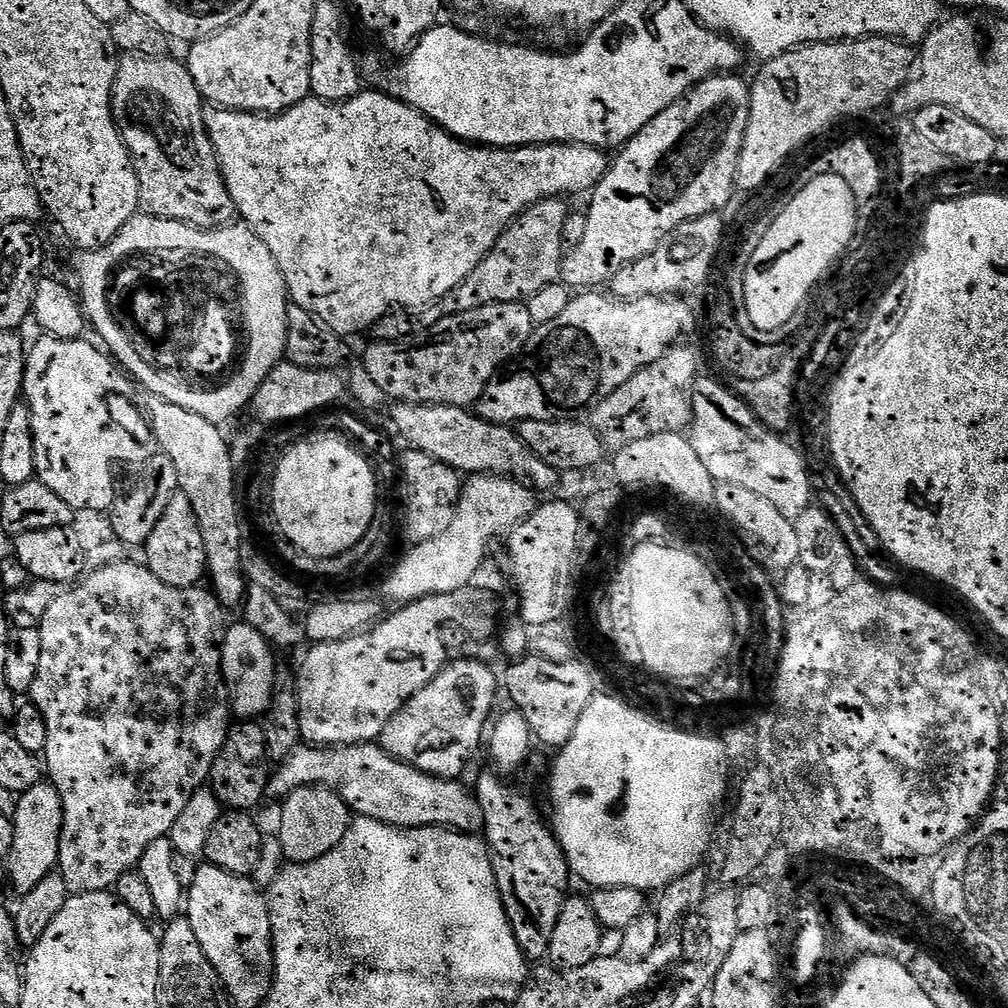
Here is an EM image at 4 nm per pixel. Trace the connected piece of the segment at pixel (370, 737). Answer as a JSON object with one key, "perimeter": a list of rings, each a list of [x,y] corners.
{"perimeter":[[[427,599],[413,600],[405,603],[397,612],[392,612],[388,617],[377,619],[371,626],[352,633],[351,636],[343,636],[341,640],[321,640],[311,645],[312,649],[304,656],[304,661],[300,664],[300,669],[296,672],[296,685],[294,691],[296,693],[296,707],[300,713],[300,735],[307,743],[313,746],[339,746],[341,744],[367,744],[377,741],[380,732],[387,722],[405,702],[417,692],[428,680],[435,678],[436,673],[444,667],[446,663],[446,655],[444,656],[444,640],[442,628],[434,626],[430,615],[429,601]]]}

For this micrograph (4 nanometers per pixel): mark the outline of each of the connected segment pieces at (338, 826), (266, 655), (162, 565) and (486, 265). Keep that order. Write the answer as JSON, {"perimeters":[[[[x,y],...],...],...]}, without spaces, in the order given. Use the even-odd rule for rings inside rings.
{"perimeters":[[[[307,784],[294,791],[283,801],[284,809],[280,812],[280,848],[284,851],[285,861],[293,864],[305,864],[322,858],[341,841],[345,830],[351,823],[350,807],[334,788],[325,784]]],[[[241,622],[227,629],[224,634],[224,641],[220,643],[220,669],[224,675],[224,685],[228,688],[231,707],[240,715],[240,718],[260,718],[260,716],[269,711],[270,703],[274,698],[276,685],[276,658],[272,654],[273,645],[267,636],[256,628],[255,625],[247,622]]],[[[179,490],[173,492],[164,509],[161,512],[159,509],[154,523],[147,529],[147,539],[142,545],[143,559],[155,576],[162,578],[162,582],[179,588],[191,588],[199,585],[203,581],[200,579],[206,576],[206,542],[202,542],[202,530],[198,526],[194,506],[190,506],[190,498]]],[[[549,198],[524,209],[515,217],[514,222],[503,229],[502,234],[497,235],[491,252],[480,261],[478,271],[471,281],[473,290],[480,292],[481,301],[517,301],[520,295],[523,297],[551,285],[559,277],[562,249],[566,244],[563,226],[567,217],[566,209],[564,210],[560,202],[559,199]],[[486,276],[490,283],[498,285],[494,288],[490,284],[487,285]]]]}

